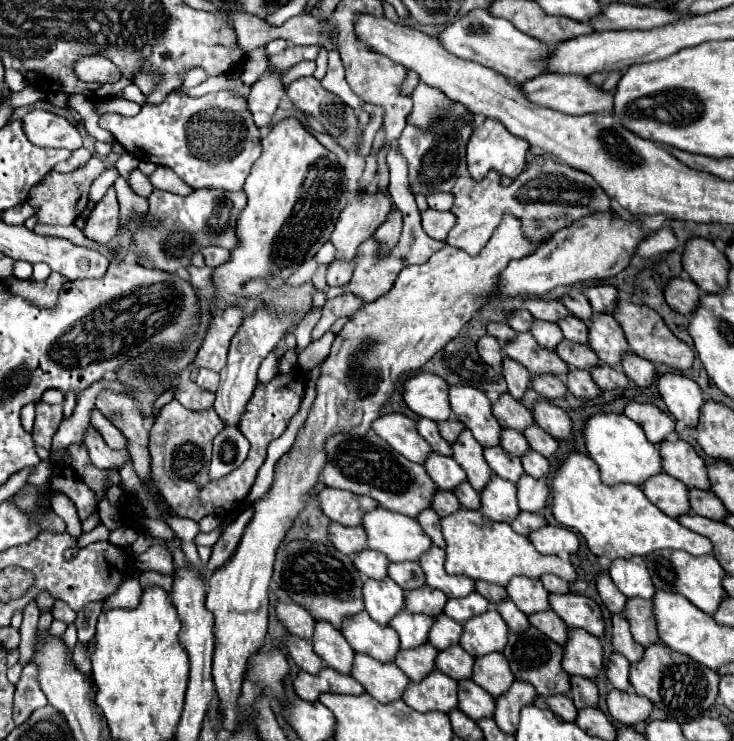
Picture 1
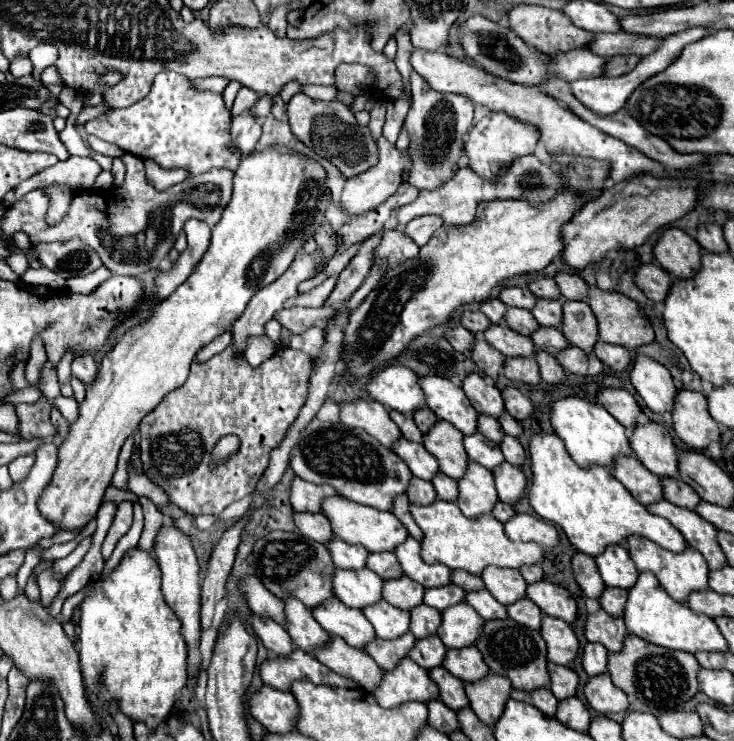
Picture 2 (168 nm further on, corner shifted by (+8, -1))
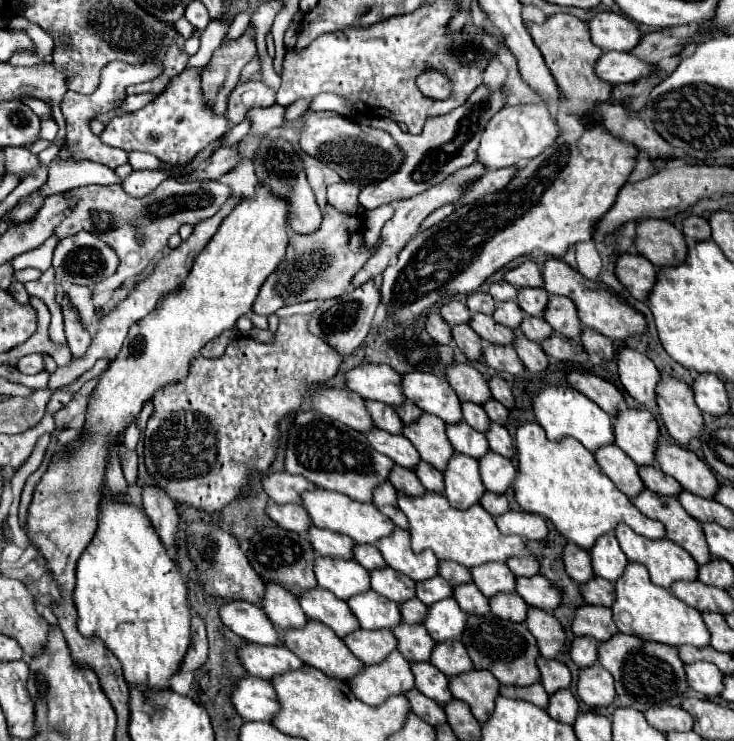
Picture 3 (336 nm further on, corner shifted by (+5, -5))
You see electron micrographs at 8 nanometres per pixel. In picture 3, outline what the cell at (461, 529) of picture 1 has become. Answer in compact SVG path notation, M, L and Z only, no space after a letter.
M425 491L423 497L409 497L409 495L399 493L397 505L407 515L411 549L415 553L423 551L423 549L431 549L437 555L437 559L457 561L469 569L475 565L487 563L487 561L505 563L507 557L523 557L525 555L523 539L515 537L515 535L499 533L495 519L479 503L461 511L461 509L451 507L447 497L443 497L441 493Z

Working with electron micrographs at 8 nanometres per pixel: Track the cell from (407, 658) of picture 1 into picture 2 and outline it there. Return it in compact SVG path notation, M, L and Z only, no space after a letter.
M406 633L404 637L398 637L396 641L384 641L376 639L372 645L368 645L368 655L384 669L392 671L394 667L400 665L404 657L408 657L408 651L416 645L416 637L412 633Z

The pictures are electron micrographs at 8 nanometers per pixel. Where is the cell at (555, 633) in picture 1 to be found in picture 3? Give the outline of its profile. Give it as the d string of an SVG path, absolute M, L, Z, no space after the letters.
M497 593L489 597L489 605L491 605L493 615L503 617L507 621L515 621L515 623L525 621L527 607L529 607L523 599L519 599L517 593Z

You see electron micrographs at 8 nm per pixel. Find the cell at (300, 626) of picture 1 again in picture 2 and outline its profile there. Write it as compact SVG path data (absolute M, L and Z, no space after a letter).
M256 577L242 579L240 589L246 593L246 601L258 617L266 617L266 619L272 619L280 625L286 625L284 601L276 599L268 589L264 589L264 585Z

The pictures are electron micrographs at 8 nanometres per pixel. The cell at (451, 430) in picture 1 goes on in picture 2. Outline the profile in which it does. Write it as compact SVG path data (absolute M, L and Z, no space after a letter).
M428 407L416 411L412 417L414 417L414 421L416 421L416 425L418 425L418 429L420 429L422 433L428 433L428 431L438 423L438 417L436 417Z

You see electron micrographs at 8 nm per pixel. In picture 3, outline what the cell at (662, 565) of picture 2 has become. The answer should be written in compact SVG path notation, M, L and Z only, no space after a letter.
M619 523L615 527L615 537L619 539L619 545L621 545L621 549L623 549L623 553L627 555L629 561L637 561L637 563L643 563L647 567L651 581L655 585L669 589L675 581L695 581L697 579L699 565L695 565L695 561L691 561L691 555L681 545L675 545L673 541L667 541L665 537L659 539L659 541L651 541L647 537L637 535L625 523Z

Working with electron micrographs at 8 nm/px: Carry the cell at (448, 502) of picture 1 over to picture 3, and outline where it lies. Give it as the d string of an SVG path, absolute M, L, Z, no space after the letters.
M393 465L389 473L389 483L407 495L423 495L423 485L419 485L419 479L413 475L411 469L405 469L401 465Z

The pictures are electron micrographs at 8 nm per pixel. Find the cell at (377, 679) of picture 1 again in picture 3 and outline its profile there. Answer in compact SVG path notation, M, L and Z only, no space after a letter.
M307 619L307 623L299 629L285 629L283 631L283 643L303 663L307 663L315 669L321 669L325 675L329 675L333 679L349 681L359 671L359 667L363 667L363 663L343 645L343 641L335 633L331 633L331 629L327 629L323 623L319 623L315 619Z

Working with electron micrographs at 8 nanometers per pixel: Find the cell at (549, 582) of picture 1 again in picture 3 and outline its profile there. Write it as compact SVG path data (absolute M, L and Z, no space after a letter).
M511 557L511 559L507 559L507 567L517 577L531 577L531 575L539 573L539 563L535 557Z

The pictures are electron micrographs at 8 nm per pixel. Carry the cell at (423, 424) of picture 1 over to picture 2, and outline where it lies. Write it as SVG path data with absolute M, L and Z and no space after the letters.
M390 411L390 417L392 421L400 427L402 435L408 439L408 441L414 441L414 443L422 443L424 441L424 433L420 429L416 429L416 423L412 419L412 415L404 415L400 411Z

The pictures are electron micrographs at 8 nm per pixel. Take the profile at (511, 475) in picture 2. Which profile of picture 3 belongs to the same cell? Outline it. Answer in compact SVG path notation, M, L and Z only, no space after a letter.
M487 451L483 457L479 457L479 473L485 489L491 493L505 493L515 479L513 463L495 451Z

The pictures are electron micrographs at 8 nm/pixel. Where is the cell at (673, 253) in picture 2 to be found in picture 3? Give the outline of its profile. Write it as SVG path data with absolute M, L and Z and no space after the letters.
M643 219L635 227L635 249L655 267L679 265L687 255L683 233L663 219Z

